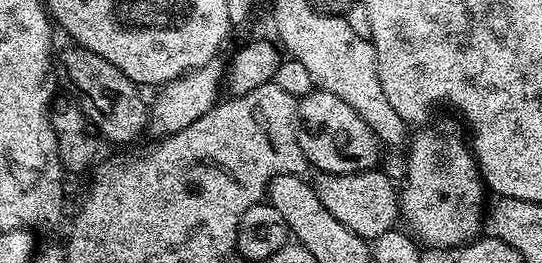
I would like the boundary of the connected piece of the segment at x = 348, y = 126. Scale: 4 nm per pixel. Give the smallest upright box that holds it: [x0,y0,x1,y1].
[297,88,378,174]

